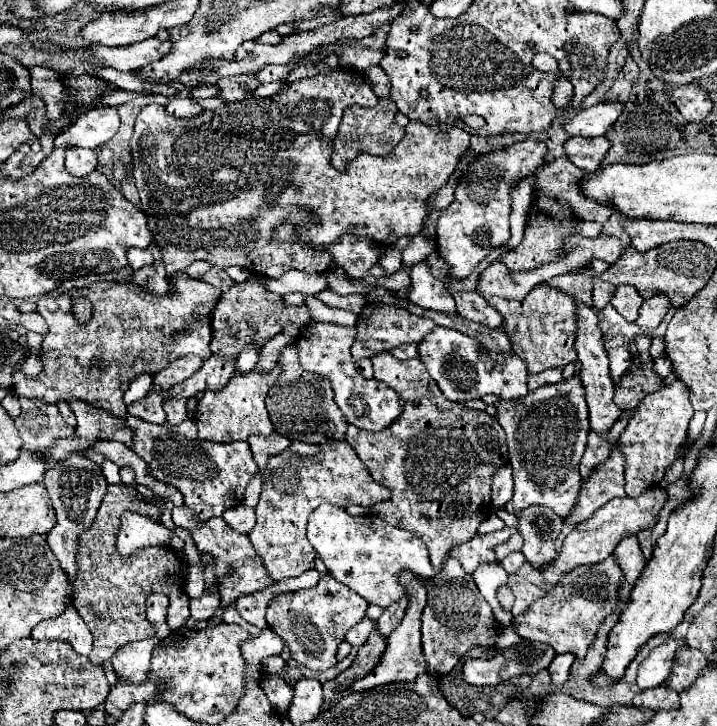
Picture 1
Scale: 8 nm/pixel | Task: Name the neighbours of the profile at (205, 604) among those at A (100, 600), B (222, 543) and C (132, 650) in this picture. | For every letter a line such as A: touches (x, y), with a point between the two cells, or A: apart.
A: touches (189, 609)
B: touches (218, 593)
C: apart

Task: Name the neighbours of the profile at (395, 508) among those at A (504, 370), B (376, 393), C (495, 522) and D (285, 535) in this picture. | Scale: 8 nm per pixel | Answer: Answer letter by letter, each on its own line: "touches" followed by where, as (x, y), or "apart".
A: touches (437, 383)
B: touches (395, 419)
C: touches (481, 522)
D: touches (370, 473)

